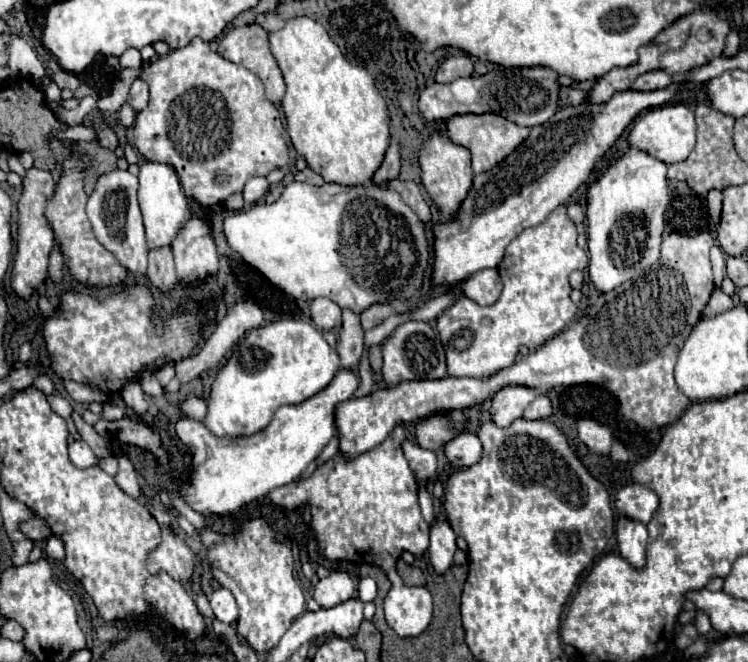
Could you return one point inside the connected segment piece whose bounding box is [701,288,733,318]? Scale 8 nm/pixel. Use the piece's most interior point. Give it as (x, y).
(719, 302)

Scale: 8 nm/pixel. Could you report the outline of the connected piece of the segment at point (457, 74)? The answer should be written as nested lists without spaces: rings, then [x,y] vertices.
[[[467,54],[451,56],[439,66],[435,80],[437,82],[451,82],[457,78],[467,78],[467,76],[473,76],[473,68],[475,68],[473,60]]]

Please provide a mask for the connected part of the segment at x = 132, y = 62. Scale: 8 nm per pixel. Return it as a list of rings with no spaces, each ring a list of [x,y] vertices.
[[[135,48],[123,52],[123,56],[119,58],[119,62],[121,62],[121,68],[141,68],[141,66],[143,66],[141,54],[139,54],[139,50],[135,50]]]

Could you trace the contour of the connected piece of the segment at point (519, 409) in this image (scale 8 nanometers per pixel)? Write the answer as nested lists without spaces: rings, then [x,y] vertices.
[[[513,386],[513,388],[503,388],[493,396],[489,414],[493,424],[507,428],[511,426],[517,418],[523,416],[525,408],[529,406],[529,402],[537,396],[537,390],[525,388],[525,386]]]

